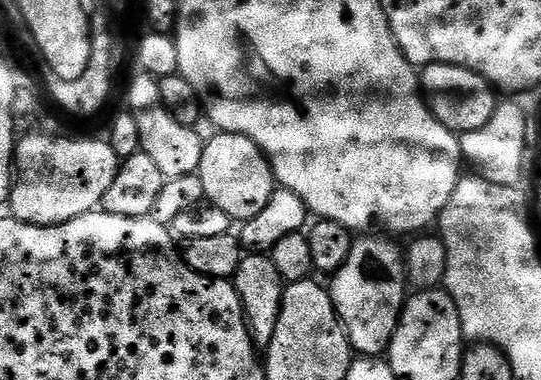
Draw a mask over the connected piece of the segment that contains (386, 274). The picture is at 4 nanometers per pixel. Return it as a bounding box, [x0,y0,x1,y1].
[329,235,409,359]

